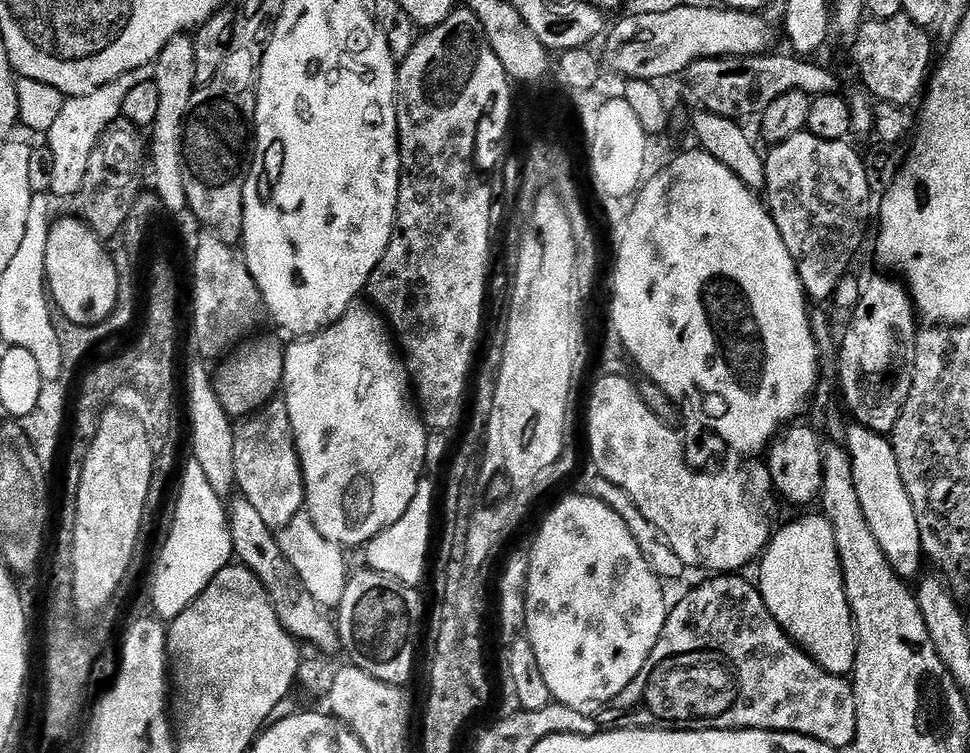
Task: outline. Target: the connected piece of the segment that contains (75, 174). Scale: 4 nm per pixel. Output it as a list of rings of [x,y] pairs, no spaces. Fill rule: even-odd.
[[[139,71],[123,72],[117,80],[95,88],[90,94],[70,96],[54,119],[46,133],[46,145],[53,152],[54,170],[51,195],[75,197],[80,191],[82,182],[86,178],[86,166],[90,166],[90,154],[94,154],[94,146],[98,138],[106,129],[115,124],[122,116],[122,102],[126,94],[138,86],[142,76]]]

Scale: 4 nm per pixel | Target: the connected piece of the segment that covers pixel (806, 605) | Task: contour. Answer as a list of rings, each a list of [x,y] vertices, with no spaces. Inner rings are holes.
[[[816,514],[792,520],[785,528],[777,527],[759,564],[758,589],[770,614],[787,632],[789,639],[803,648],[819,668],[825,668],[835,676],[847,677],[856,666],[856,621],[852,618],[852,607],[844,589],[844,575],[840,569],[832,523],[822,514]]]

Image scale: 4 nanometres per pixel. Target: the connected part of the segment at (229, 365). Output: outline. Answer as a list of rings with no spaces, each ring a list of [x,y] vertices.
[[[259,336],[245,339],[219,365],[221,368],[214,372],[214,387],[218,398],[233,418],[243,418],[259,412],[281,391],[284,383],[285,341],[275,340],[272,336]]]

